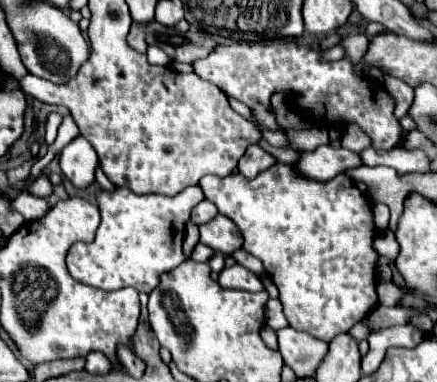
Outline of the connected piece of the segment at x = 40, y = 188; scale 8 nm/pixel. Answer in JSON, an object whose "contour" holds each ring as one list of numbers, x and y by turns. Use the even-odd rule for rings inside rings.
{"contour":[[40,175,30,187,28,187,28,193,36,195,36,197,46,197,52,193,52,183,48,181,46,175]]}

